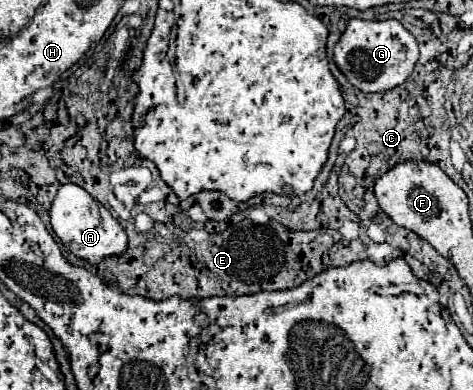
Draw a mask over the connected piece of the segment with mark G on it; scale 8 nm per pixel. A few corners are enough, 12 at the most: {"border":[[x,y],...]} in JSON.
{"border":[[351,18],[333,60],[361,92],[407,80],[417,40],[399,20]]}

